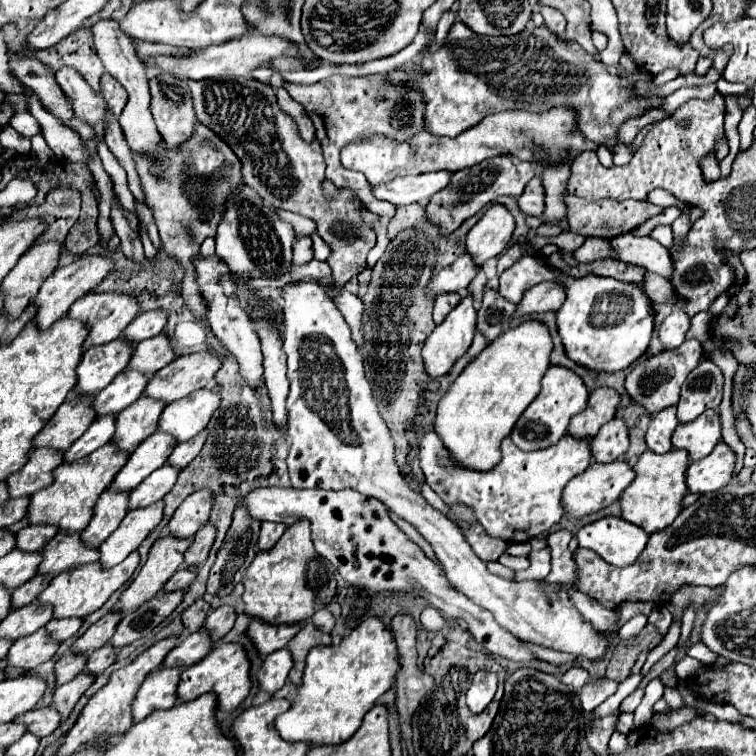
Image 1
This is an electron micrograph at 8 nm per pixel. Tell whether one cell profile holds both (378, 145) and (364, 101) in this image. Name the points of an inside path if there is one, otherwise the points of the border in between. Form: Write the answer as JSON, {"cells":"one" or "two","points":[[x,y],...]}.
{"cells":"two","points":[[340,156],[345,146],[362,142],[371,136],[385,135],[395,139],[397,142],[403,143],[416,134]]}

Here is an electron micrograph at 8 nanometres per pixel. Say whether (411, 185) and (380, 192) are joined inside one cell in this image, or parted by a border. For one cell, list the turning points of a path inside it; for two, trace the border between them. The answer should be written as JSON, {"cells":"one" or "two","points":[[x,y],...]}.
{"cells":"one","points":[[390,195]]}

